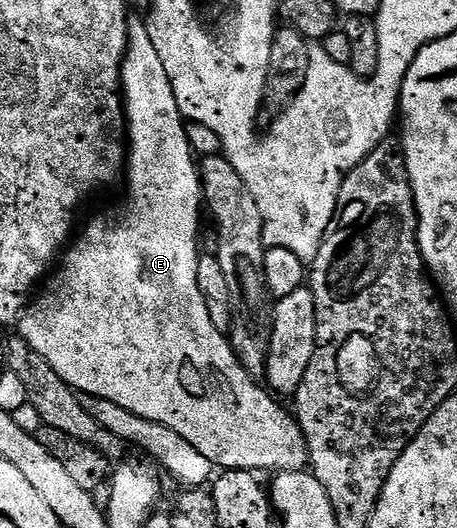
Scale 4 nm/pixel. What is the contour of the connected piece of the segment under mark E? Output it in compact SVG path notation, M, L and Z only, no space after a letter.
M132 18L128 21L128 49L124 55L124 65L120 68L120 80L122 83L122 112L126 117L128 208L122 209L117 216L100 216L85 226L84 237L80 241L77 239L63 253L62 263L55 269L55 272L57 271L56 277L54 277L54 272L51 279L47 281L47 284L49 283L48 292L42 293L43 291L41 291L25 308L24 315L18 321L19 339L26 341L38 354L42 354L42 358L46 358L46 362L50 362L50 366L54 366L58 378L65 380L70 387L76 389L77 393L84 396L97 396L106 402L114 402L114 406L122 406L126 410L130 410L130 414L138 414L150 422L170 426L170 430L182 434L182 438L186 438L186 442L190 442L190 446L194 446L194 450L198 450L205 458L210 458L210 462L217 469L257 470L256 468L269 468L269 473L272 474L307 469L309 467L308 447L295 415L289 409L287 412L279 404L280 400L267 387L259 388L256 385L259 383L244 369L239 358L236 357L229 337L217 330L214 322L210 322L210 310L206 310L206 298L202 294L202 290L198 290L198 262L202 255L202 249L200 249L202 189L200 187L198 160L187 140L186 121L180 115L180 107L174 98L174 90L170 86L170 78L166 78L166 69L162 67L162 58L158 58L158 50L154 47L154 38L150 38L147 23L143 19Z

